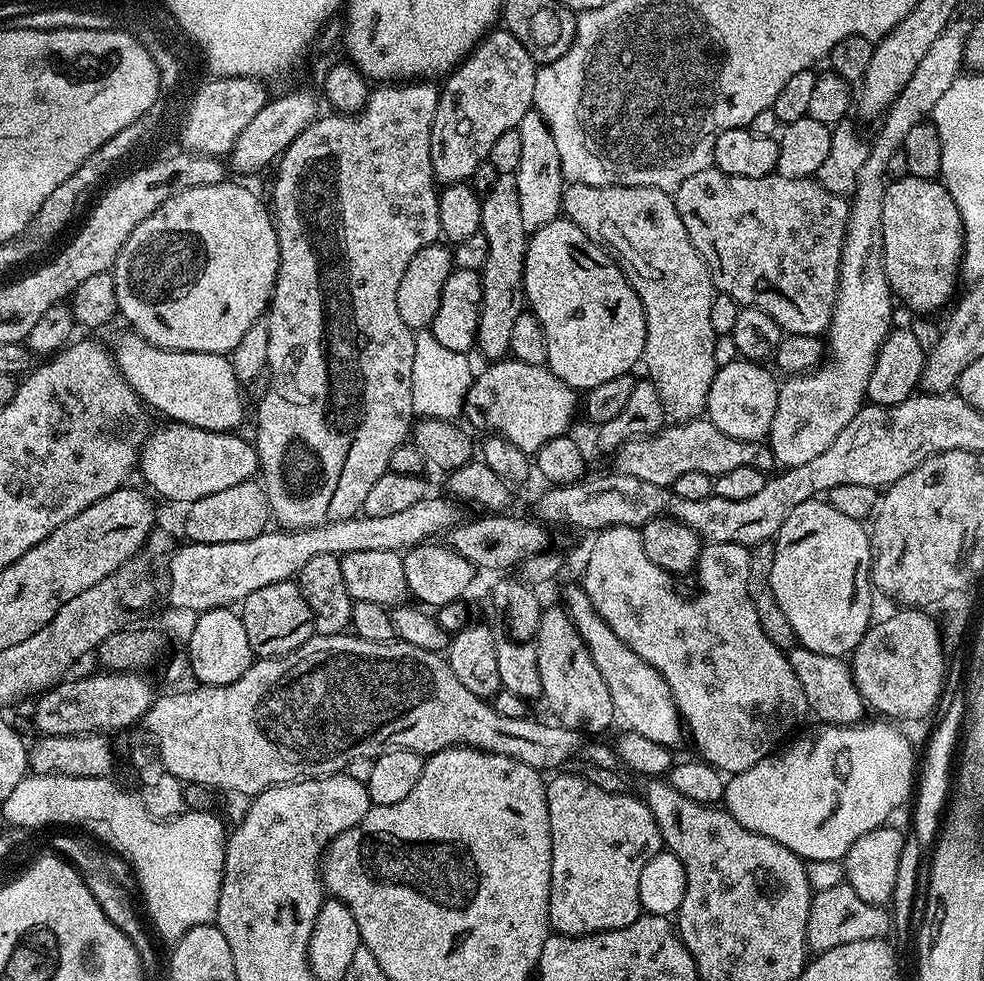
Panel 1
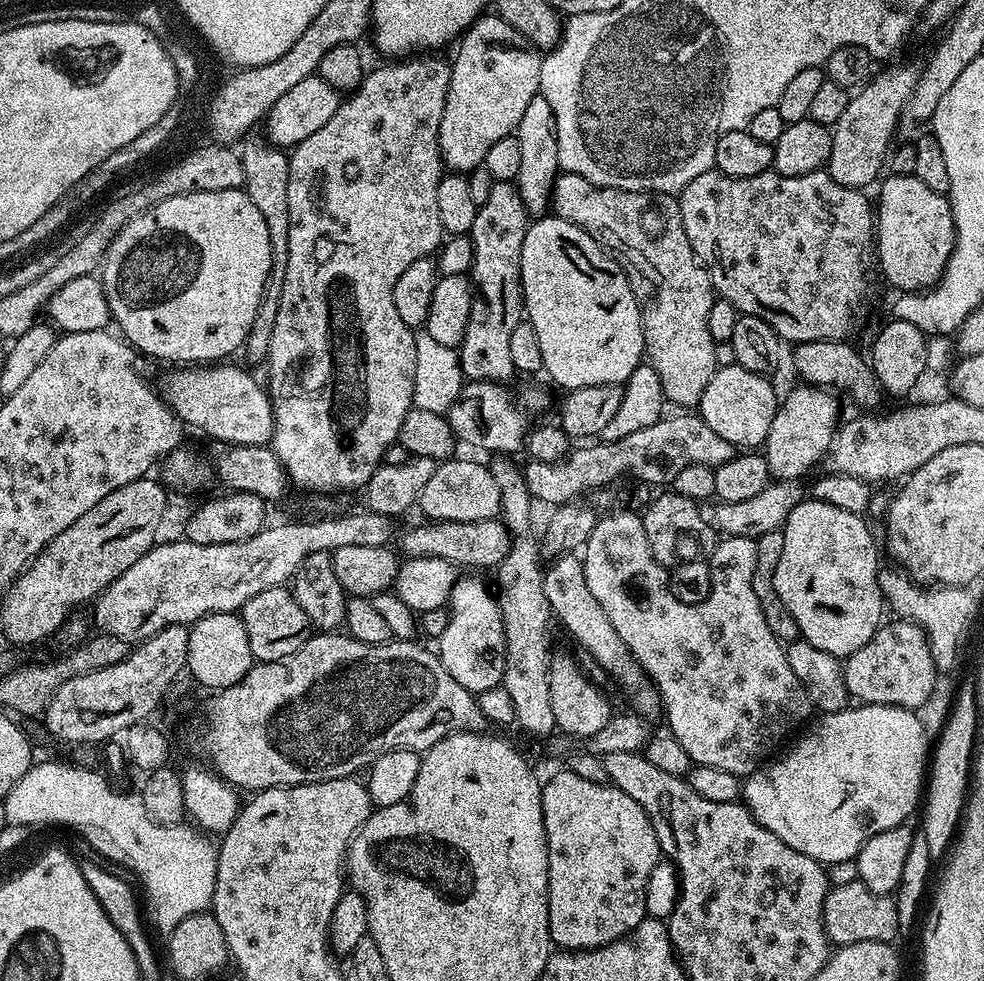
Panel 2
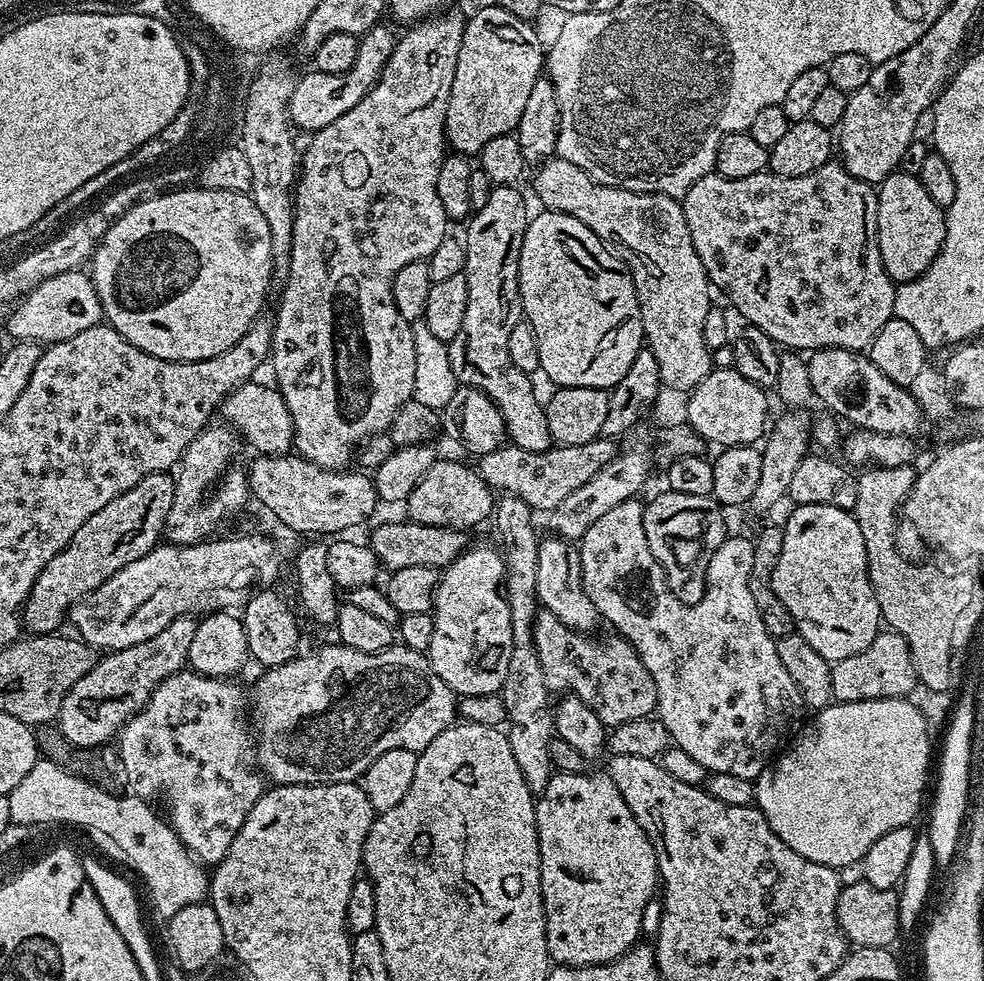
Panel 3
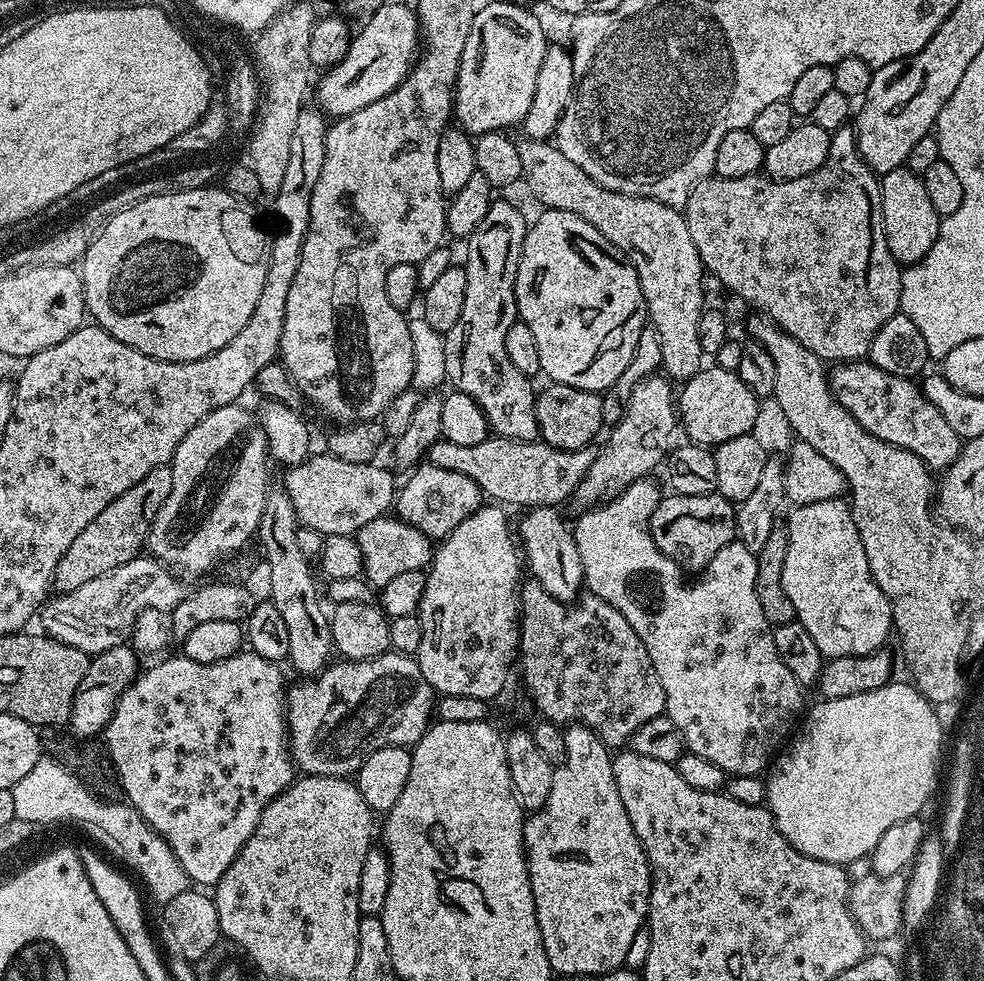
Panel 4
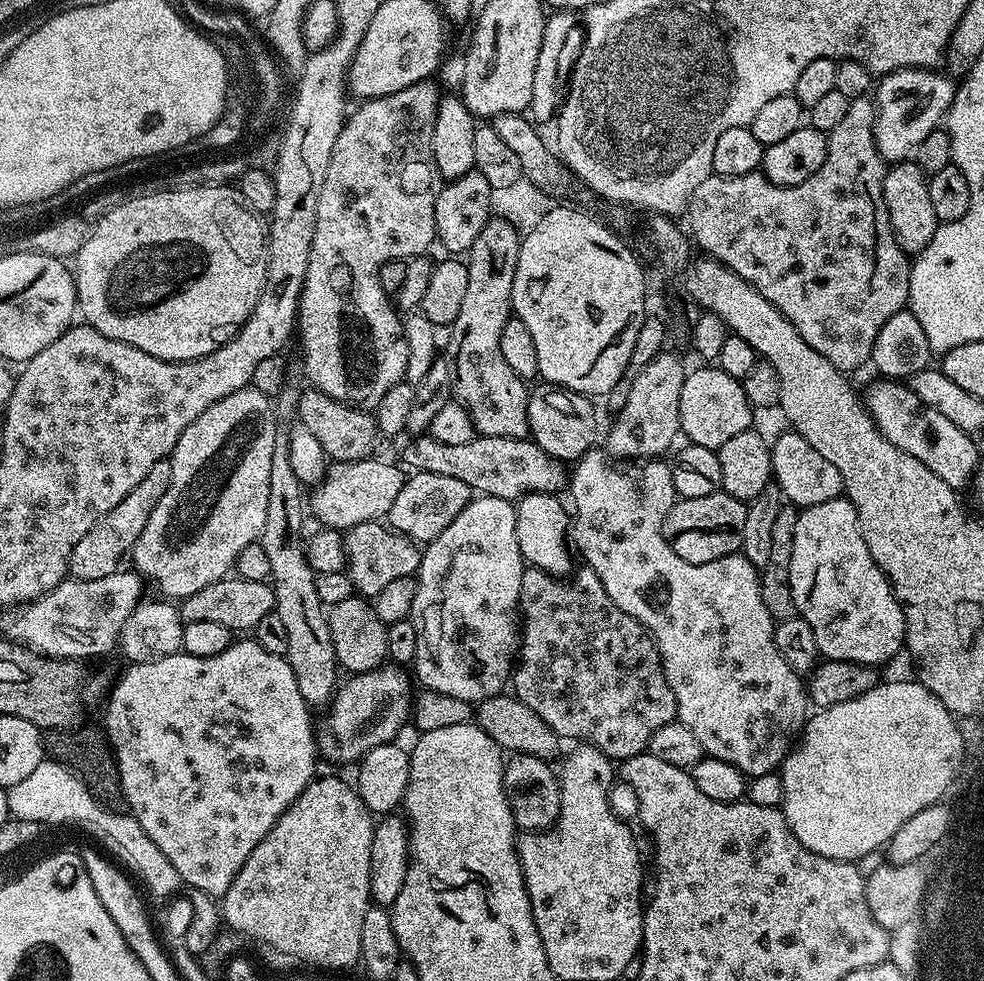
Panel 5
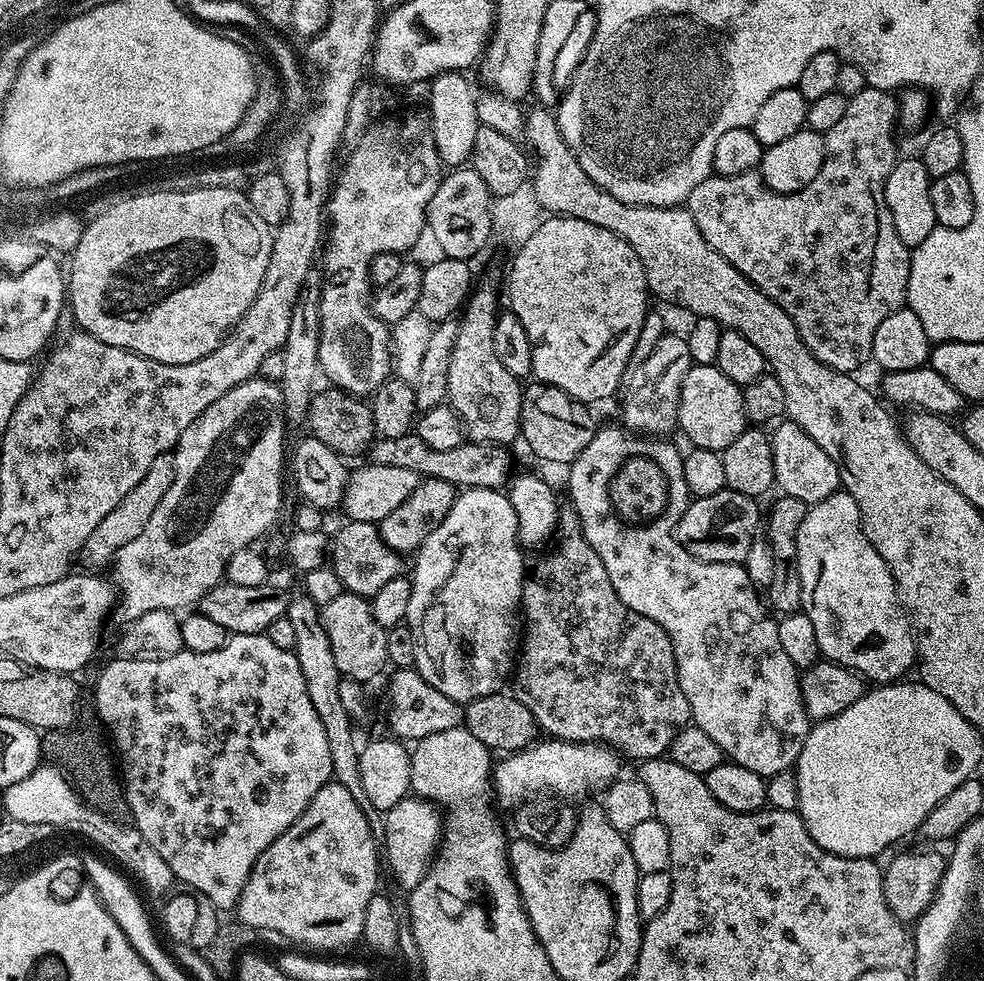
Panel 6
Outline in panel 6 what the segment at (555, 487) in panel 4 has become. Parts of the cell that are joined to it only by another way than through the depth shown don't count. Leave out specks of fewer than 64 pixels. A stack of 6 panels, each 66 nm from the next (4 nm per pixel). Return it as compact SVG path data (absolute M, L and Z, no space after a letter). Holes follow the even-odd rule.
M415 431L407 432L402 438L376 438L370 445L371 452L371 463L381 464L382 466L403 466L405 470L414 470L414 474L418 474L421 478L450 482L460 490L466 488L494 488L500 490L509 483L514 472L512 470L512 456L508 453L511 451L507 447L498 444L465 442L454 446L454 450L430 450L430 446L426 446L426 442L422 442L422 438L418 438Z

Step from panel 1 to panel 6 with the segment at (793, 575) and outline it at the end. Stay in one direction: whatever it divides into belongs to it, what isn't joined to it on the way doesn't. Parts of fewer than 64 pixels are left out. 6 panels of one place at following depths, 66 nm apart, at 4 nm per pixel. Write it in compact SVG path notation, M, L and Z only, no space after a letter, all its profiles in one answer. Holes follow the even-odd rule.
M843 490L830 494L830 498L822 498L822 502L818 502L809 507L806 518L798 530L798 538L796 541L798 542L796 569L798 570L798 582L802 588L800 606L803 612L810 618L810 623L814 626L814 634L818 638L821 657L825 660L831 660L833 664L841 664L843 668L850 668L852 671L858 672L864 677L865 681L875 682L877 685L899 681L901 677L903 677L900 675L902 675L908 667L913 667L913 665L916 664L916 637L910 631L908 614L905 612L904 605L900 603L900 598L896 594L894 578L890 574L886 562L882 562L882 554L878 554L878 550L874 550L874 546L866 538L864 527L860 524L858 502L854 502L854 498L850 498L850 494Z

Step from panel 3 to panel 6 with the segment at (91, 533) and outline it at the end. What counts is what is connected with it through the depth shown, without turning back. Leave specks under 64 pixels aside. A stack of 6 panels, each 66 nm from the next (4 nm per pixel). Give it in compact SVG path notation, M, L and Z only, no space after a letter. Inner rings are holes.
M172 452L158 454L158 458L154 458L154 466L150 466L150 470L146 470L146 478L142 478L142 482L138 482L138 486L134 486L134 490L130 490L130 494L126 498L122 498L120 505L114 510L110 510L110 514L106 514L106 518L102 518L102 522L98 522L94 534L90 534L90 538L86 538L82 553L82 560L92 567L89 569L107 569L116 559L116 552L122 550L122 546L126 546L126 542L130 542L132 539L138 538L138 534L142 534L146 522L150 522L150 514L154 514L154 510L158 510L158 502L162 502L166 490L170 490L170 482L174 482L175 465L176 458Z

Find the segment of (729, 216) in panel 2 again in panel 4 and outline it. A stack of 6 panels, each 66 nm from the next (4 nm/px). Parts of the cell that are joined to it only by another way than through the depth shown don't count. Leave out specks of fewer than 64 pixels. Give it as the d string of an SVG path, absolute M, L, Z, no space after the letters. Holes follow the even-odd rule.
M845 126L831 133L830 154L826 154L826 162L814 170L814 174L806 174L806 178L793 180L774 180L767 174L757 174L746 178L722 178L713 175L695 184L688 195L688 204L683 208L684 221L690 230L690 238L694 238L694 246L704 263L707 275L712 276L724 288L737 292L748 304L757 308L777 327L781 328L790 338L802 342L806 350L810 350L825 362L860 362L867 357L870 346L874 342L874 334L890 322L890 318L900 311L900 295L902 294L902 266L890 254L886 246L886 230L882 214L882 194L880 193L881 177L860 157L856 145L856 133L851 127Z

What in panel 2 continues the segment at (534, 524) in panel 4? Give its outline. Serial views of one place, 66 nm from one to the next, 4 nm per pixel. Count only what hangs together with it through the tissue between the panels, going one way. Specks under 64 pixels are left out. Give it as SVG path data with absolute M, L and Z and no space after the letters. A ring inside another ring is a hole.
M561 554L549 564L552 565L544 568L544 589L552 607L552 615L558 624L560 620L561 626L592 655L598 665L603 666L630 689L636 703L655 705L658 700L655 687L650 683L644 669L632 656L626 642L622 642L614 626L610 626L610 618L606 618L602 606L594 602L594 594L590 594L590 586L586 586L583 559L576 554Z

